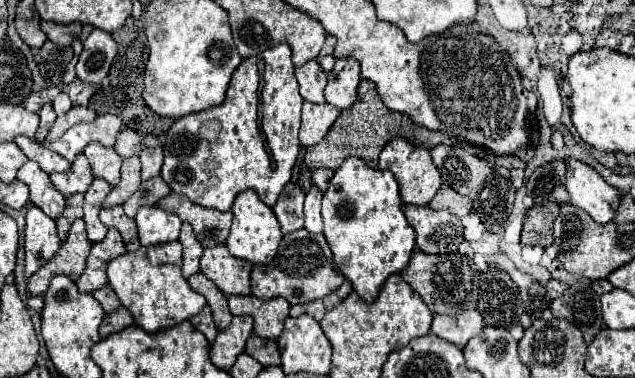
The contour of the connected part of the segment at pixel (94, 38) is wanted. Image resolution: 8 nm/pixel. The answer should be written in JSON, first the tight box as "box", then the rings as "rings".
{"box":[76,28,118,84],"rings":[[[94,28],[90,32],[90,36],[84,40],[84,50],[76,64],[78,78],[82,82],[98,84],[108,74],[112,60],[116,56],[116,50],[118,50],[118,46],[112,40],[112,36],[104,30]]]}

